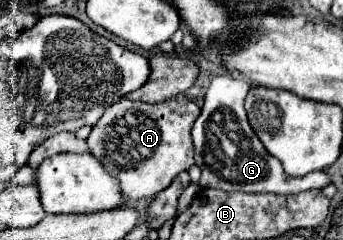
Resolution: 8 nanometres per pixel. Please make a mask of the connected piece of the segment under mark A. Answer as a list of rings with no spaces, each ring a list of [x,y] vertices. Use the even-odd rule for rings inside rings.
[[[184,93],[162,103],[138,103],[120,99],[94,125],[88,147],[90,153],[112,173],[128,199],[150,199],[164,191],[172,179],[194,165],[192,125],[200,115],[200,107]]]

